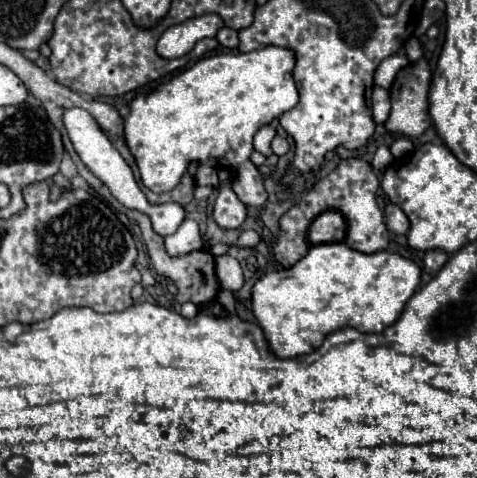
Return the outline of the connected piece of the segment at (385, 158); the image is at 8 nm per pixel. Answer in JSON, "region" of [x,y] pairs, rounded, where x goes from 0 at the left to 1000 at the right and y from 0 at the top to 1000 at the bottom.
{"region":[[[799,303],[788,312],[784,320],[784,333],[780,333],[780,349],[784,354],[797,354],[797,358],[805,358],[818,341],[822,341],[822,320],[818,320],[818,312],[811,305]]]}

